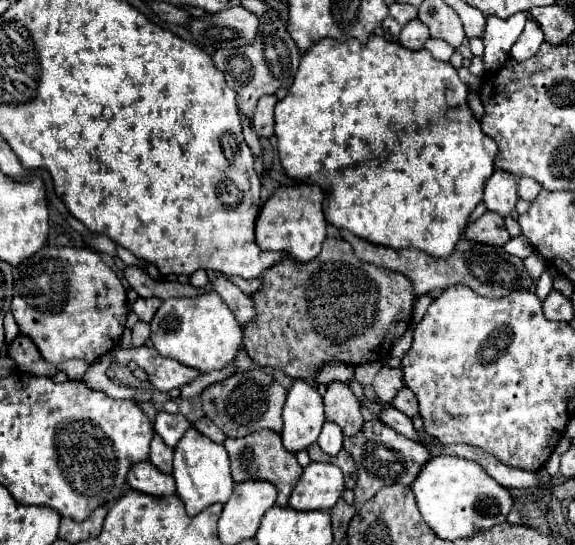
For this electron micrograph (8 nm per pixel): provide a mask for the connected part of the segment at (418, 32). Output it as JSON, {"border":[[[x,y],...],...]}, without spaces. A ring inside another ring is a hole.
{"border":[[[413,20],[401,30],[399,44],[409,50],[421,50],[425,46],[427,38],[429,38],[429,32],[427,32],[425,24],[421,20]]]}

